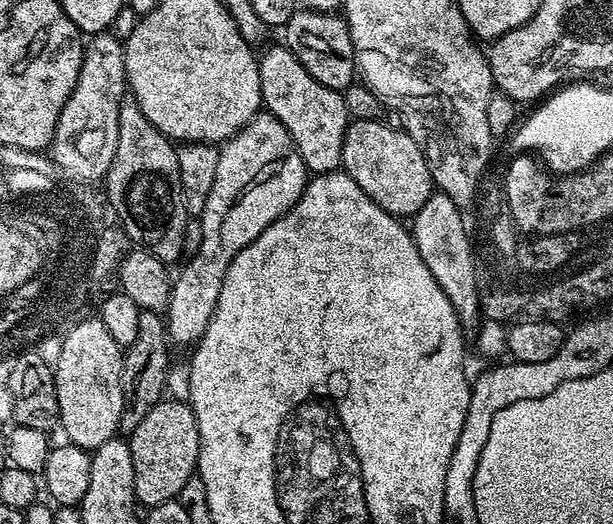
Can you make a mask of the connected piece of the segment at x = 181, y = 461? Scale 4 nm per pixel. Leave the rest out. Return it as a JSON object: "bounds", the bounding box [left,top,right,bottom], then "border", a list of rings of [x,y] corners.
{"bounds":[127,400,200,508],"border":[[[162,400],[146,412],[142,424],[127,439],[134,460],[134,492],[141,507],[151,508],[179,499],[182,484],[198,470],[200,437],[196,417],[188,402]]]}

